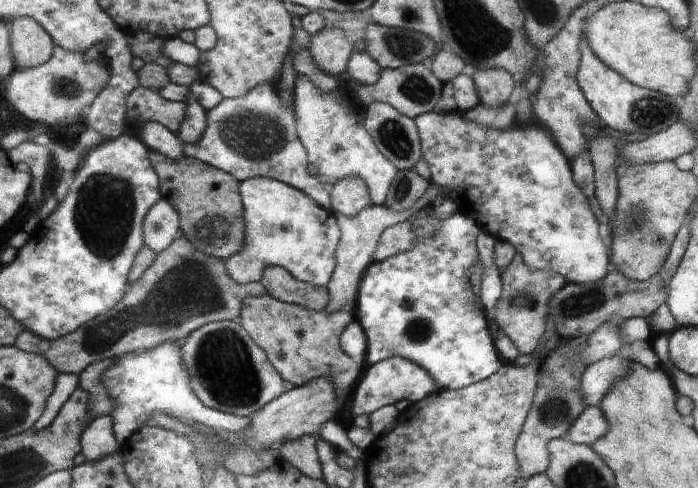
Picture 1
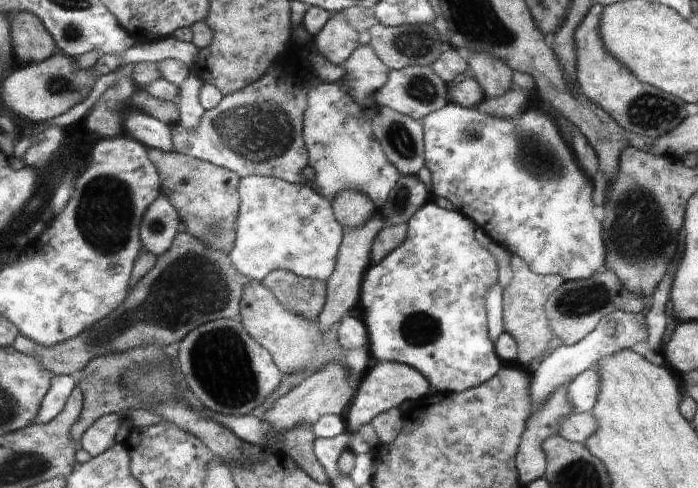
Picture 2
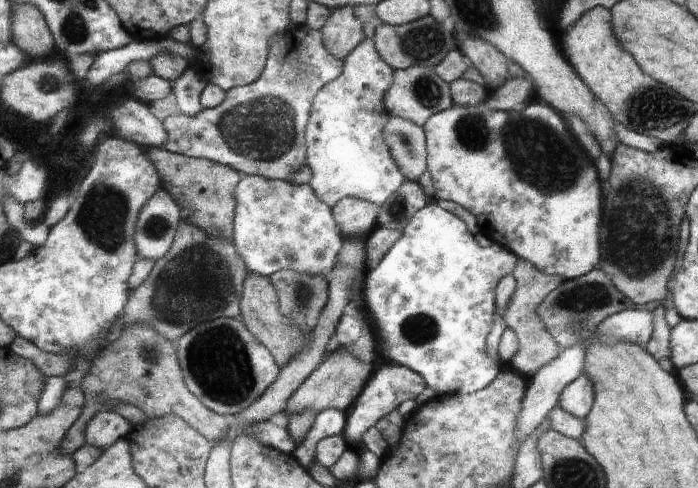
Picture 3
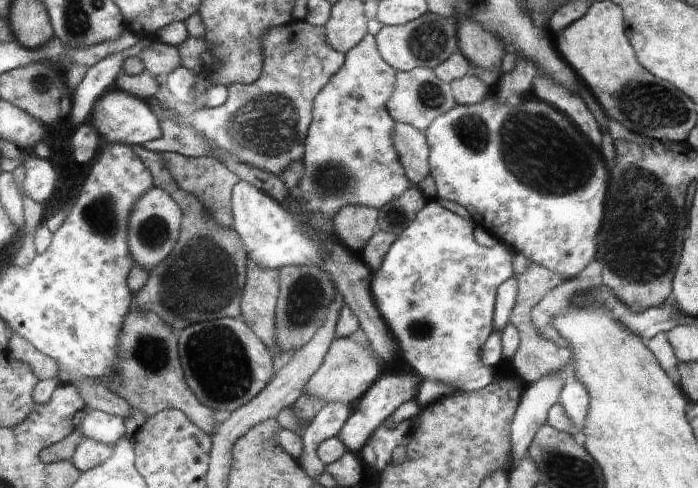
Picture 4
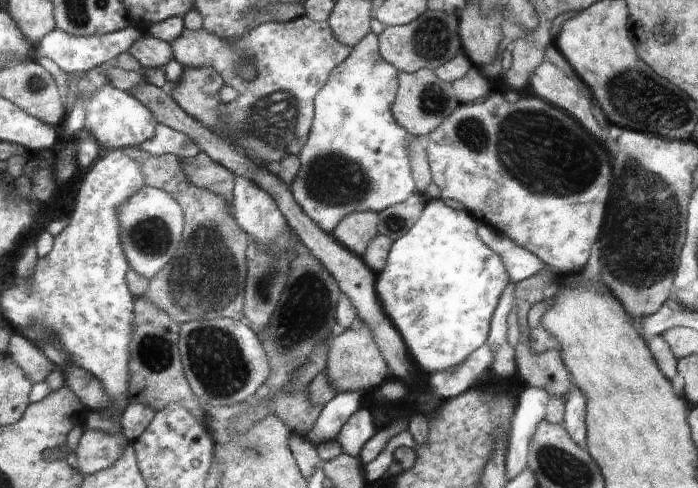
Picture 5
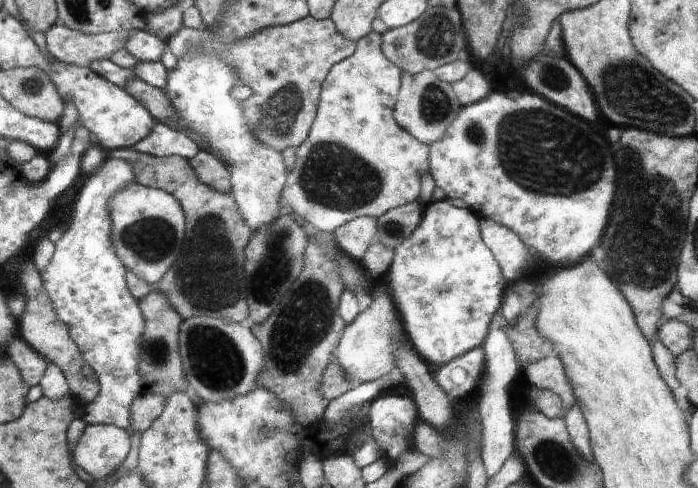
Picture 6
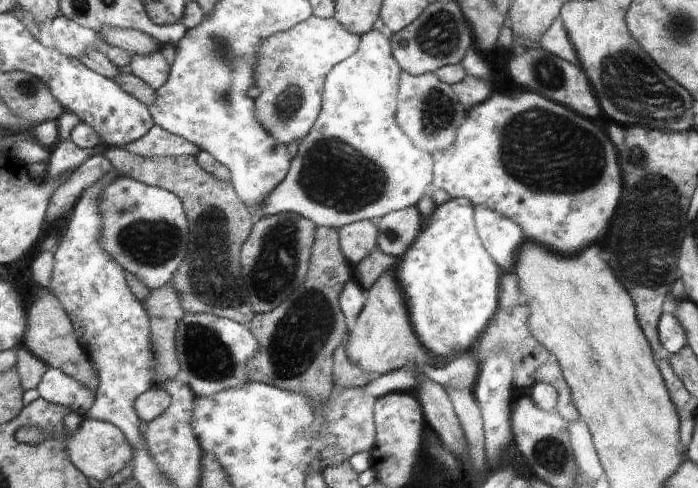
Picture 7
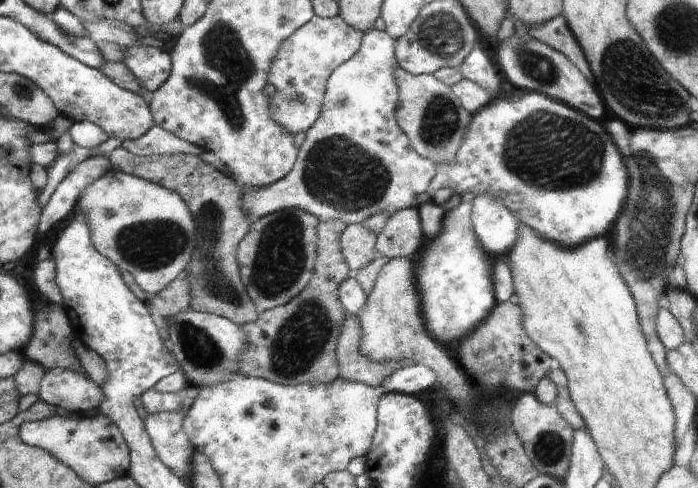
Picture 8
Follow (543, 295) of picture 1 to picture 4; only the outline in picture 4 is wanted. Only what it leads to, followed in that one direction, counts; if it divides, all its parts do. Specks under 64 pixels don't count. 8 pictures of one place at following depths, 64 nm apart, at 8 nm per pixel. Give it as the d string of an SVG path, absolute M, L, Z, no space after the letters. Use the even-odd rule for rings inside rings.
M529 263L526 272L515 274L514 278L517 281L517 298L508 321L519 333L519 348L511 359L510 364L514 373L522 377L522 381L525 384L528 384L539 381L539 379L546 374L559 370L564 364L563 359L558 354L557 345L541 335L539 328L532 318L532 312L535 307L539 305L556 286L564 282L564 277L546 268Z

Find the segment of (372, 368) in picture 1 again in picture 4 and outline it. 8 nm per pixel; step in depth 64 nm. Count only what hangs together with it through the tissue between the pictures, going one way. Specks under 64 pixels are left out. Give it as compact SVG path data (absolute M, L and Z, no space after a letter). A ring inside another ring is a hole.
M388 368L382 372L379 377L379 381L375 383L361 397L358 401L354 403L353 410L348 418L346 424L344 424L344 431L342 438L347 442L349 449L356 454L356 456L361 455L361 451L364 446L367 445L368 437L384 424L384 420L400 406L404 404L406 400L414 400L418 388L420 388L420 378L416 374L408 374L408 372L402 372L403 369L392 369Z

